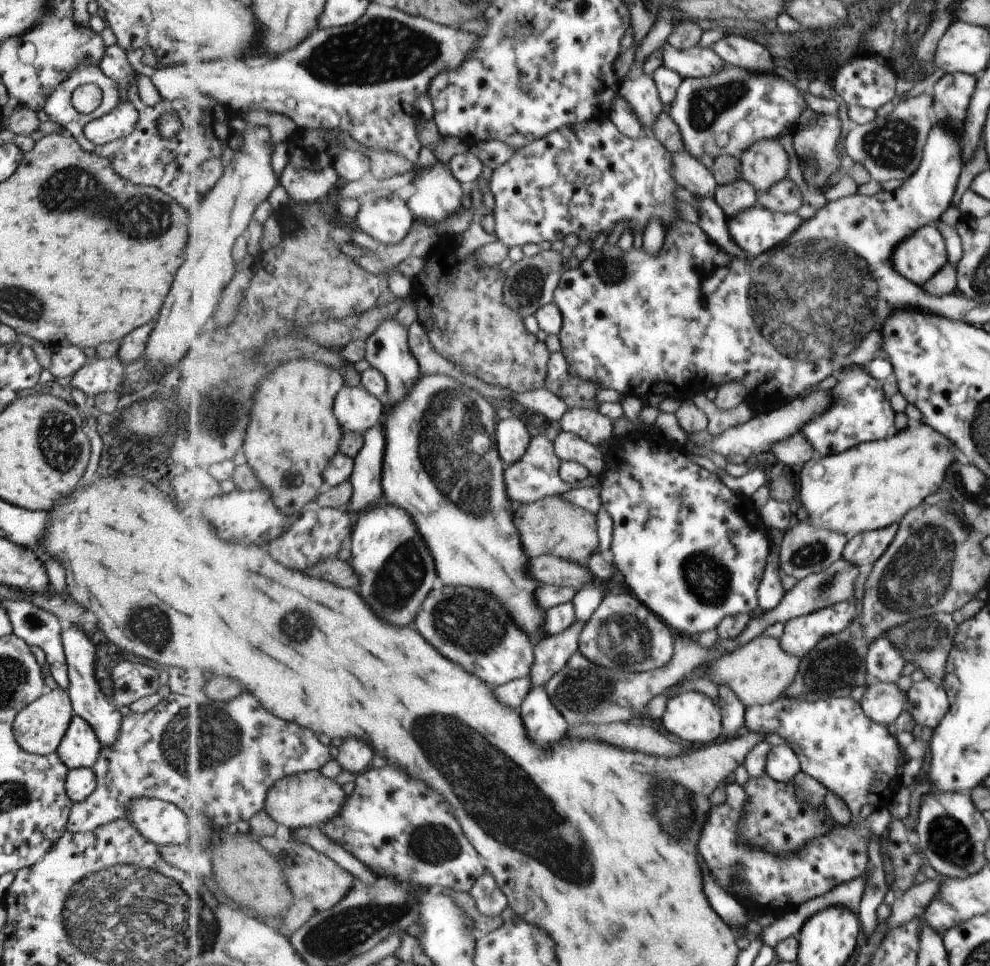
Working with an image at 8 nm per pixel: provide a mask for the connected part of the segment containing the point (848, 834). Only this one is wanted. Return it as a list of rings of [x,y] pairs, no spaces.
[[[732,781],[726,783],[725,793],[726,799],[710,808],[707,822],[702,826],[698,852],[707,859],[719,884],[747,906],[752,918],[767,914],[778,918],[794,913],[810,900],[861,877],[867,870],[867,834],[881,836],[892,819],[886,806],[881,805],[857,825],[838,824],[831,833],[804,847],[793,859],[778,859],[740,841],[738,824],[748,802],[748,793]]]

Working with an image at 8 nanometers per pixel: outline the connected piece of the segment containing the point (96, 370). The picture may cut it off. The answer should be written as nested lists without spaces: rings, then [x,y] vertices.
[[[97,356],[92,360],[86,359],[83,366],[71,375],[66,390],[69,390],[68,386],[77,388],[85,396],[93,397],[107,391],[124,394],[122,386],[124,366],[117,356],[110,359],[99,359]]]

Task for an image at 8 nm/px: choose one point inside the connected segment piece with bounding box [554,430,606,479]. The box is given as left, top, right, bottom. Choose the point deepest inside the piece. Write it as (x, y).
(569, 447)

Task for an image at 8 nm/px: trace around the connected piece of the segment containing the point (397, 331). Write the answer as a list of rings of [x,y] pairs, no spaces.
[[[396,318],[385,321],[380,329],[365,342],[365,349],[366,360],[371,366],[380,370],[387,379],[389,402],[384,405],[384,412],[387,413],[392,405],[401,401],[422,377],[418,358],[415,358],[410,349],[409,340],[407,340],[407,327],[403,326]]]

